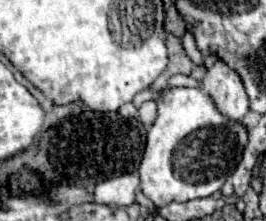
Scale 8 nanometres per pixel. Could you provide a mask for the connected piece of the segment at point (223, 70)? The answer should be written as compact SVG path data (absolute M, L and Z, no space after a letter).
M216 60L216 64L206 70L202 90L214 100L214 106L234 122L240 122L248 112L248 94L244 92L244 84L222 60Z

